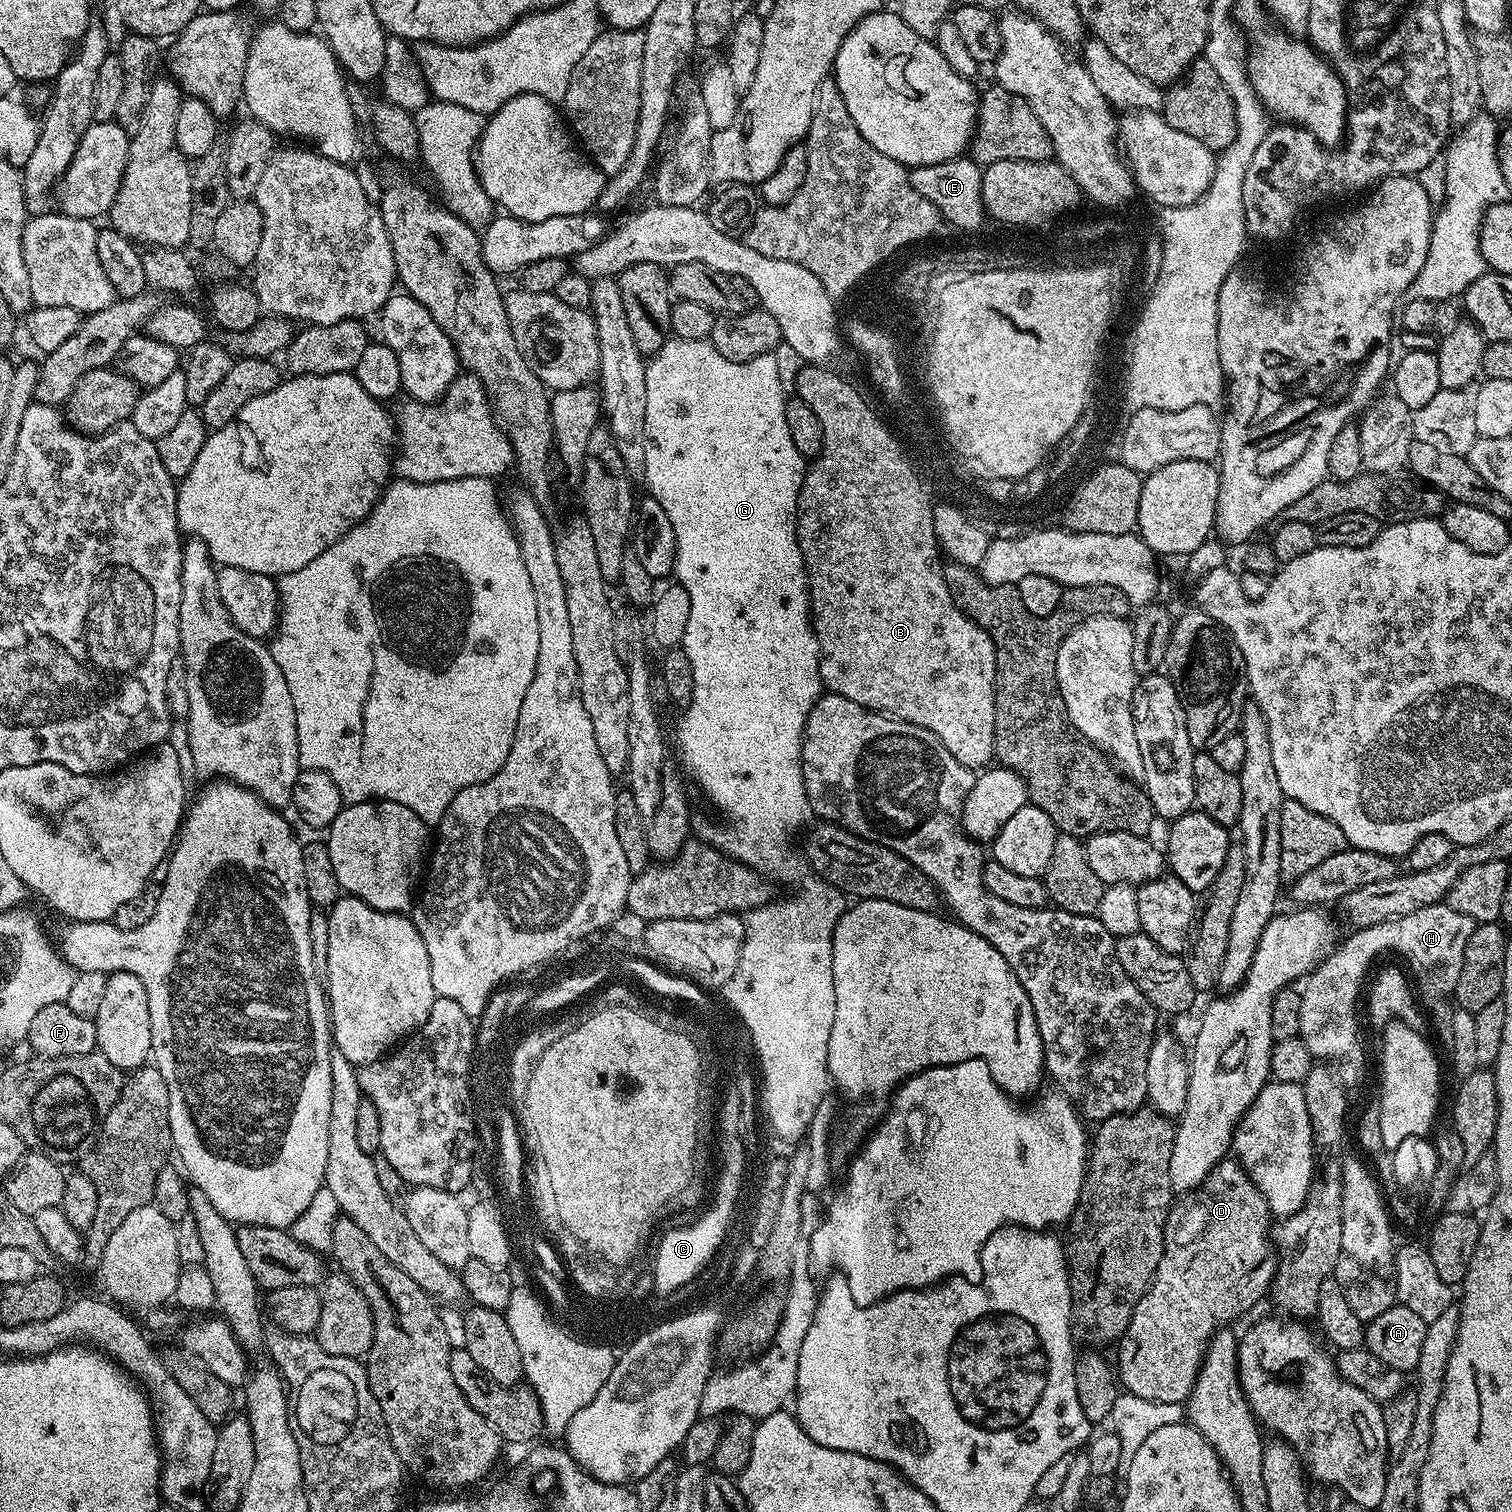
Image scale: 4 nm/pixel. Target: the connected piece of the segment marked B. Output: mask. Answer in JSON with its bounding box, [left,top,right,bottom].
[794,366,996,770]

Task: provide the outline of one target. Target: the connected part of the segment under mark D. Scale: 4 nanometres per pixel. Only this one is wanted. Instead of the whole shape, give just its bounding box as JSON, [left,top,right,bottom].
[1115,1158,1278,1405]

